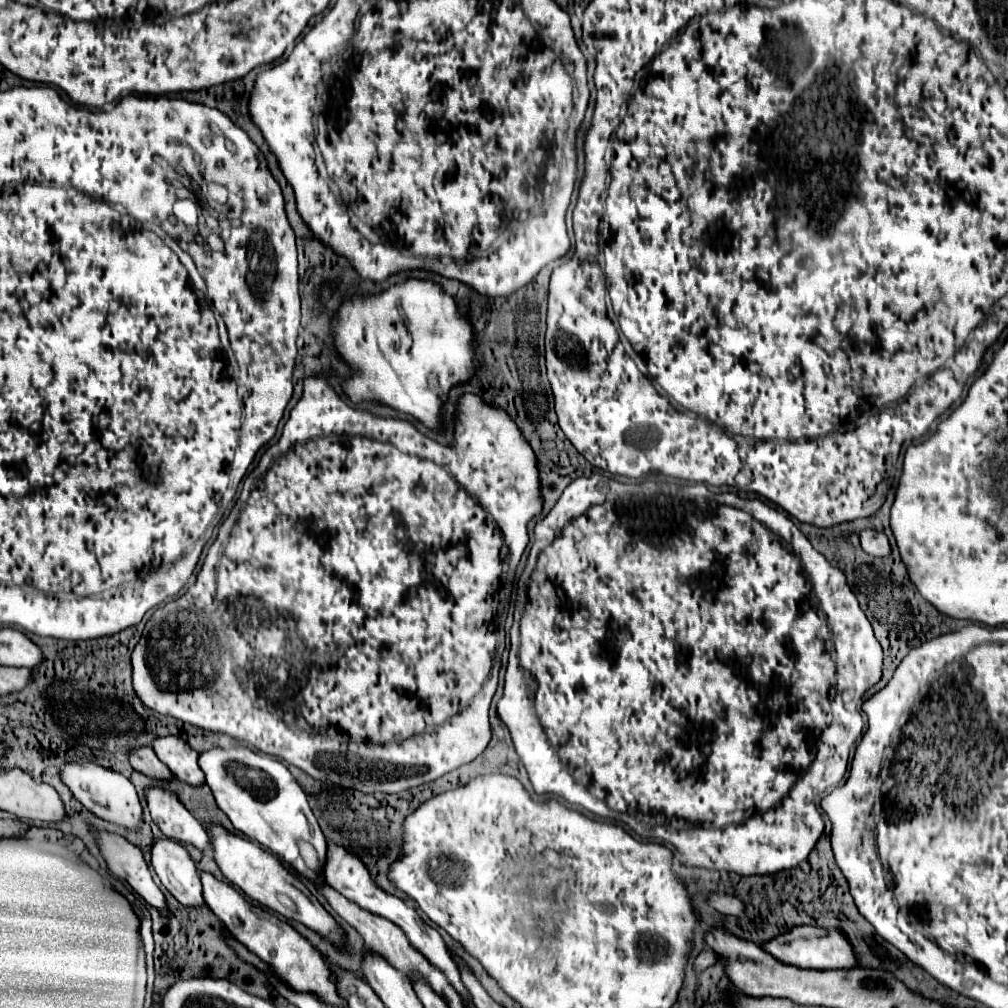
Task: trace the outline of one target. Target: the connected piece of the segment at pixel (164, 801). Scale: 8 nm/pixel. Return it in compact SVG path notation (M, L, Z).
M147 787L145 799L151 819L157 823L165 837L181 843L191 843L199 851L211 849L205 827L185 809L177 793L165 787Z

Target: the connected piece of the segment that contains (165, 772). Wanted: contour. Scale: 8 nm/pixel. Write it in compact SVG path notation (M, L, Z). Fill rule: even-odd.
M139 747L135 751L129 753L129 763L135 771L145 773L153 779L171 779L173 773L157 759L157 755L153 753L151 747Z

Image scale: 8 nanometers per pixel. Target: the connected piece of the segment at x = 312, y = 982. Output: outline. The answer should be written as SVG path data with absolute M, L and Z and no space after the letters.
M199 871L199 879L203 885L205 905L223 921L223 925L229 929L229 933L237 941L241 941L261 961L269 963L273 973L281 981L285 981L295 991L311 991L311 993L319 995L329 1005L347 1007L347 1003L337 995L333 975L331 975L327 963L323 961L321 953L315 947L311 947L311 943L305 937L301 937L289 923L285 923L285 921L273 917L271 913L267 913L265 909L249 903L235 887L213 877L207 871Z

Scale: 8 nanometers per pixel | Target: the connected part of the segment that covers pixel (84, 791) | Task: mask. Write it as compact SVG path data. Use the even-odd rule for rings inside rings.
M65 763L59 769L59 777L71 789L73 797L79 803L83 803L91 813L95 813L97 817L111 821L115 825L127 827L127 829L137 829L137 825L143 821L137 791L127 777L123 777L111 769L105 769L97 763Z

